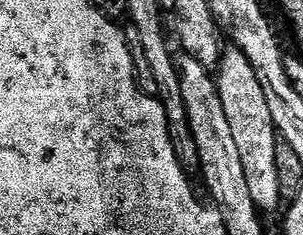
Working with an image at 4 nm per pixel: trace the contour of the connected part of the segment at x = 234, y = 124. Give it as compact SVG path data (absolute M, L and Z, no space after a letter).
M230 45L223 50L216 68L216 82L229 128L240 152L241 164L244 165L252 201L262 213L274 211L284 203L280 176L276 173L276 145L280 142L280 133L274 127L264 89L260 89L260 80L239 47Z

